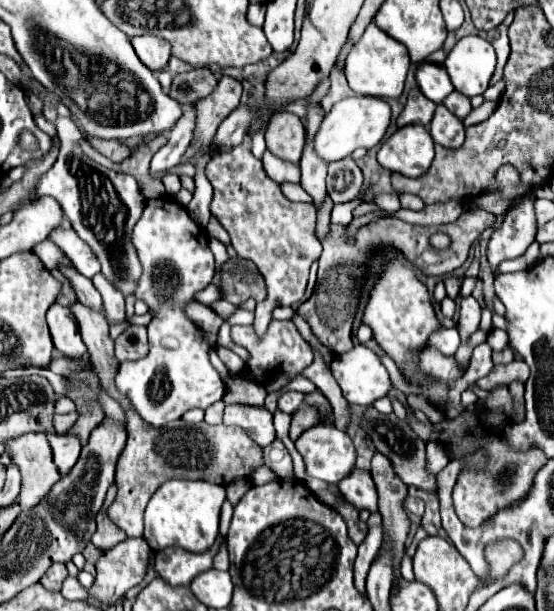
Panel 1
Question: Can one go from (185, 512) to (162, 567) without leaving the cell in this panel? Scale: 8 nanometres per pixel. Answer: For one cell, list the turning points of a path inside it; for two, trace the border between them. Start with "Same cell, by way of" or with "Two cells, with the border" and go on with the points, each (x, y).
Two cells, with the border (154, 553), (168, 547), (179, 547), (193, 554), (202, 554), (212, 548), (220, 534)

